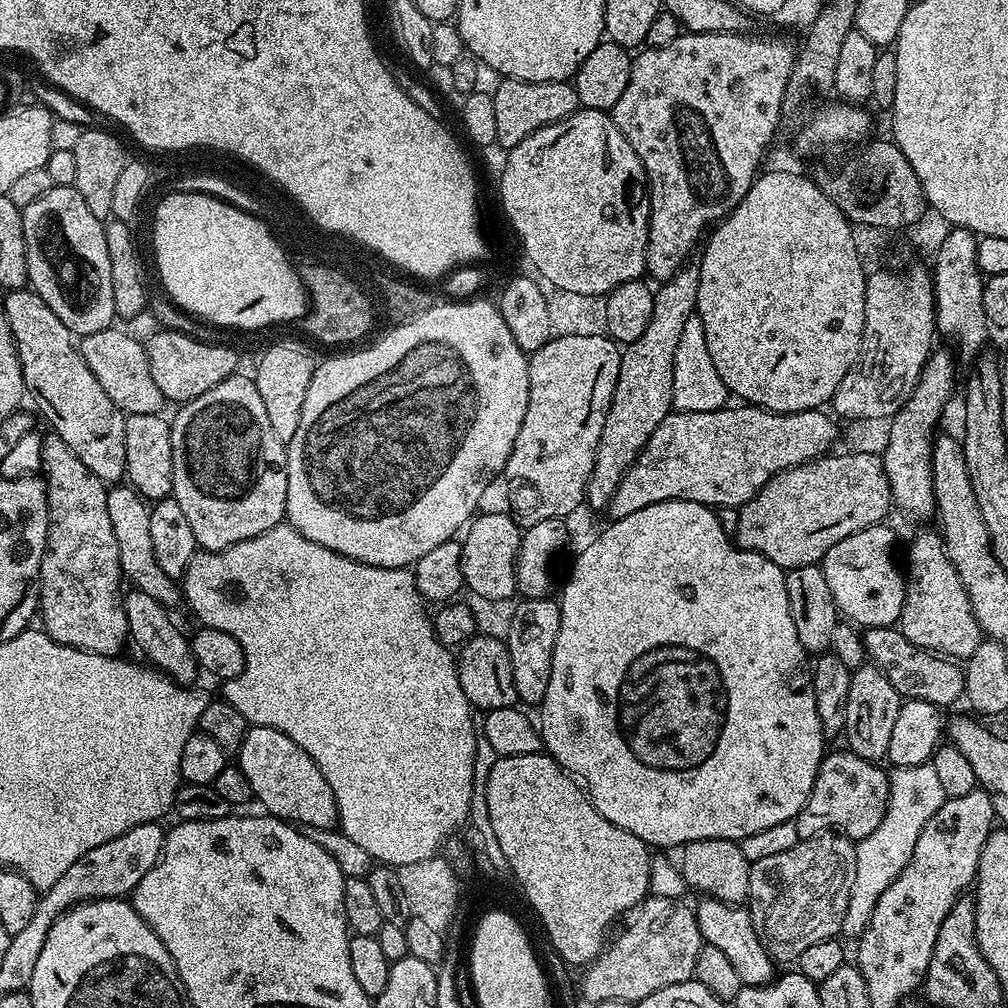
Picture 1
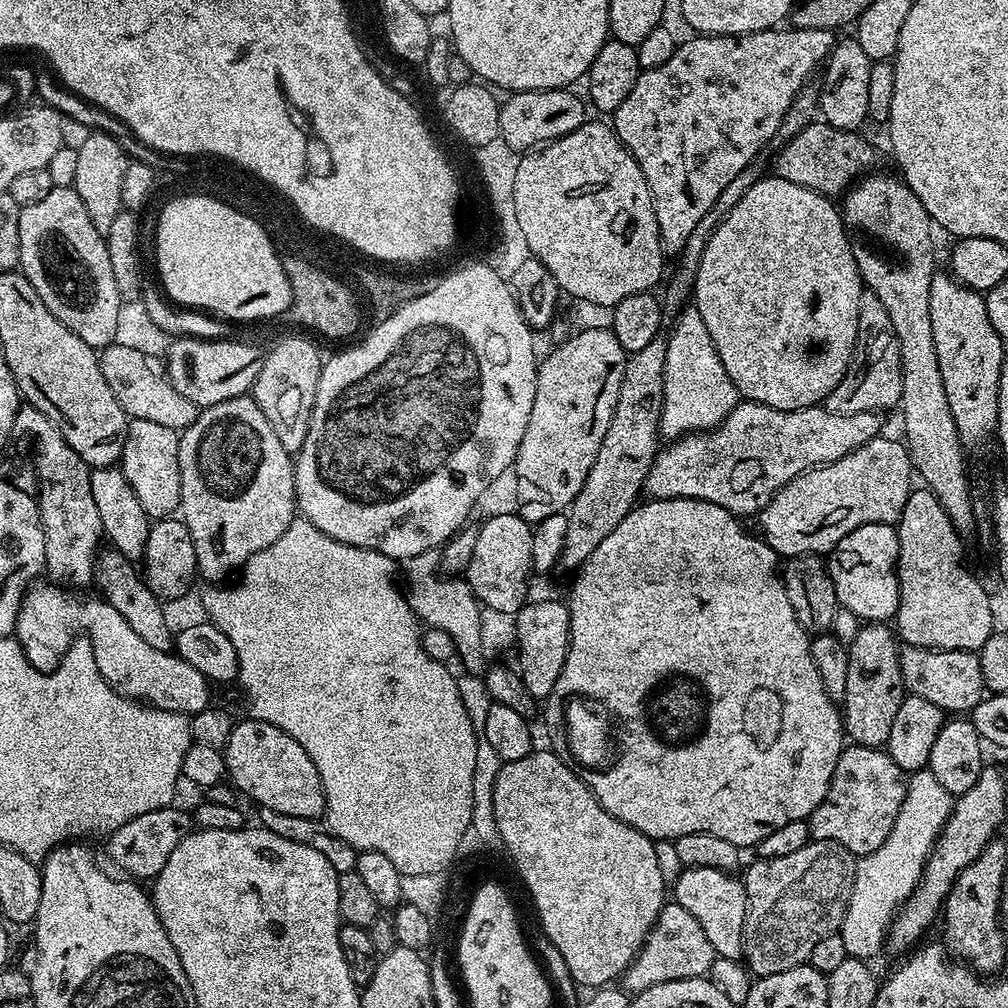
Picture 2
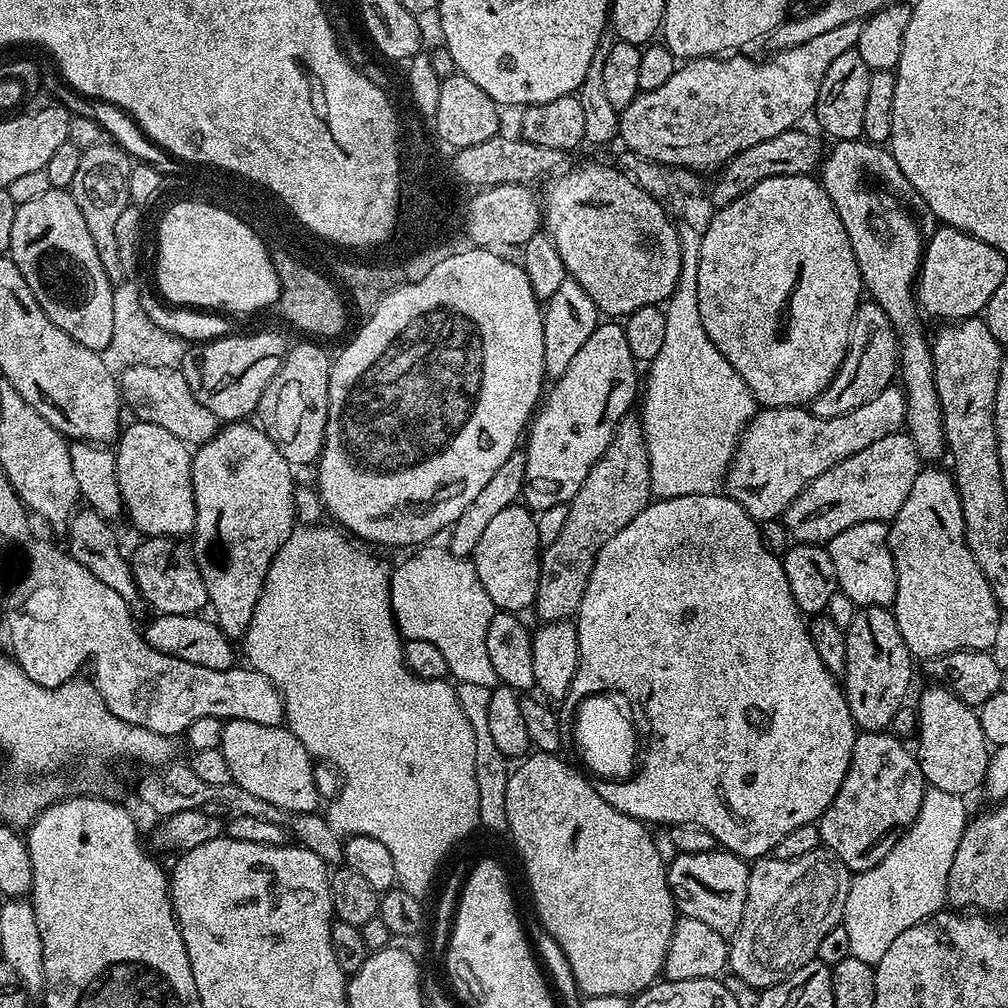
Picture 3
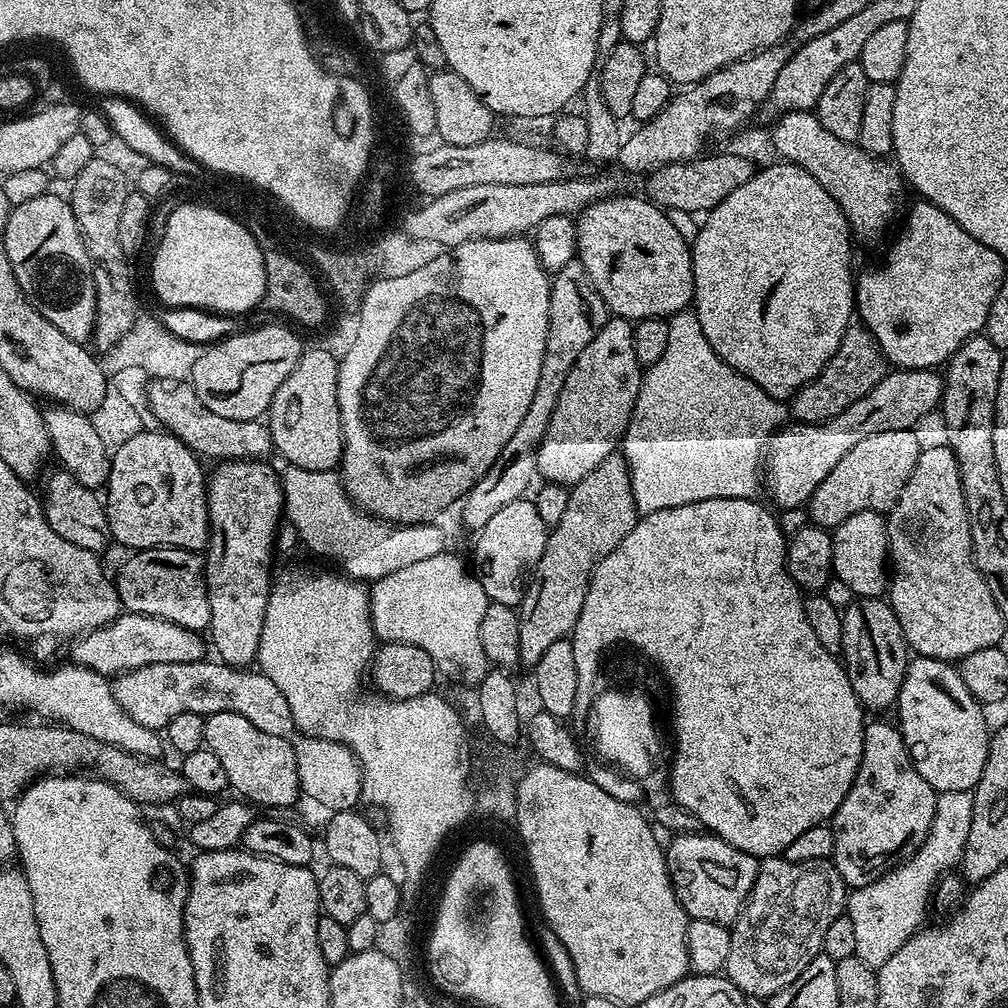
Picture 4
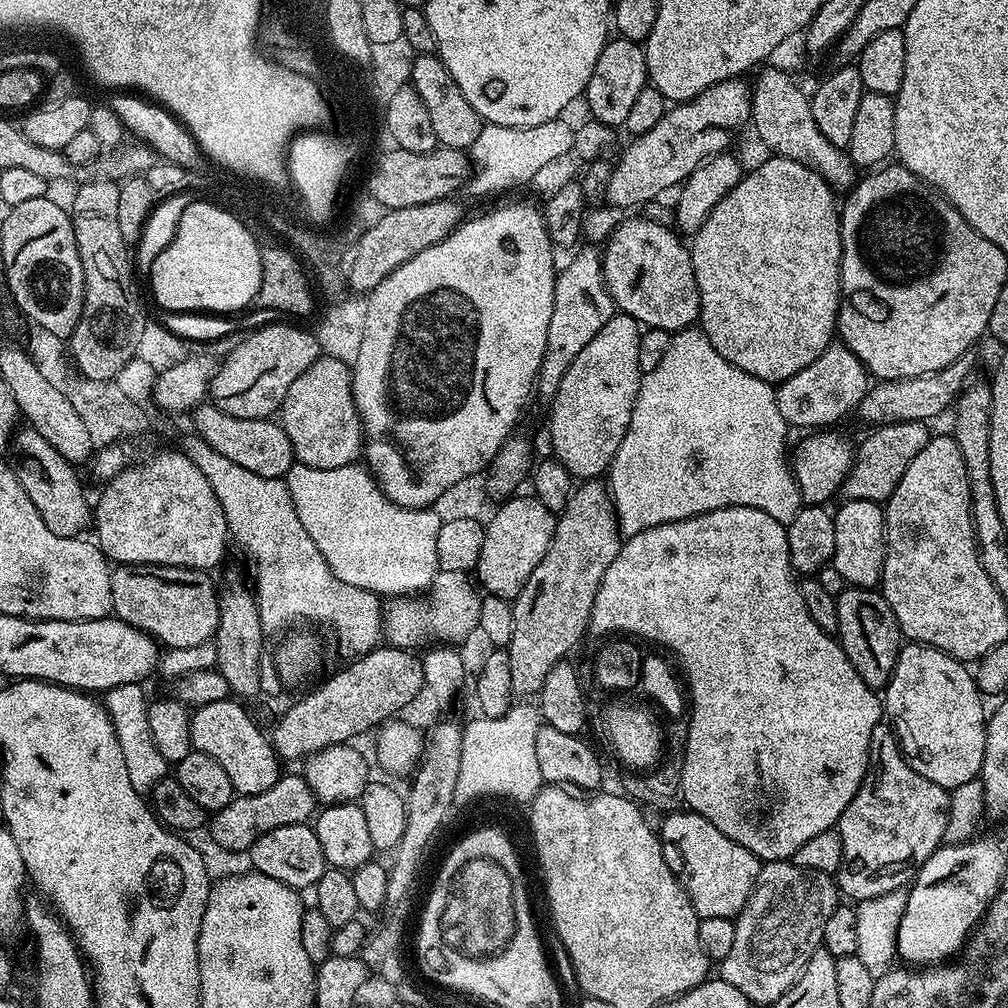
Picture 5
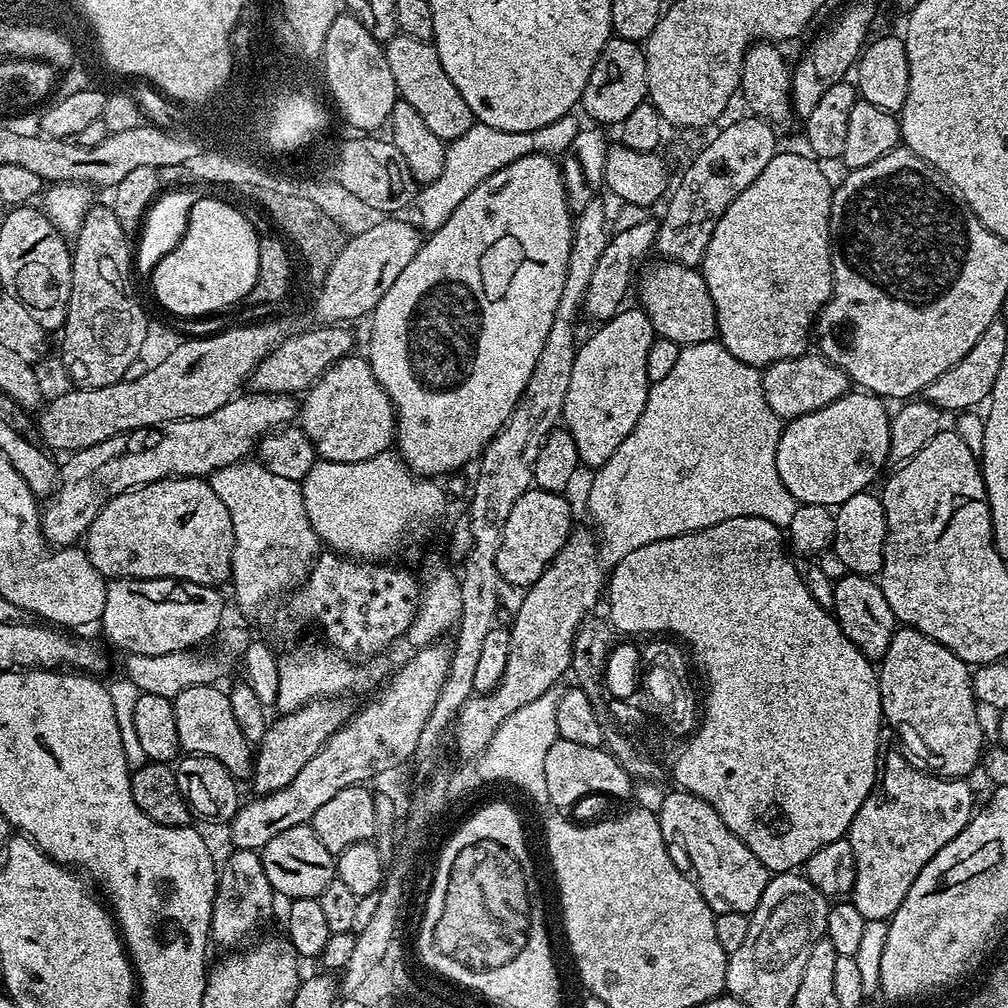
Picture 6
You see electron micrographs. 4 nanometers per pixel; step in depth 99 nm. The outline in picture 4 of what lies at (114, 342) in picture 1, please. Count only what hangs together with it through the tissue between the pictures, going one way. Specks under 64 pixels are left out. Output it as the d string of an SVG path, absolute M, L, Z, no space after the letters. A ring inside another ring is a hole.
M153 379L148 385L148 408L158 418L161 427L176 436L197 457L209 456L212 462L226 460L264 460L273 455L272 435L267 423L260 420L235 420L214 414L202 398L192 389L191 383L179 380Z

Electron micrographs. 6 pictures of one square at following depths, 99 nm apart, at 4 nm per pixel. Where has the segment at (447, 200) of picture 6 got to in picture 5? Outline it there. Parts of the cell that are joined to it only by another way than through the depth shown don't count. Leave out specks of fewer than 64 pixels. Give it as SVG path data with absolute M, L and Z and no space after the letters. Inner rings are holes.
M568 118L542 122L542 126L498 126L485 123L484 129L474 138L470 149L474 161L474 171L470 176L470 189L476 196L488 196L503 188L514 188L518 184L528 184L543 168L551 166L555 160L563 158L574 149L576 128Z

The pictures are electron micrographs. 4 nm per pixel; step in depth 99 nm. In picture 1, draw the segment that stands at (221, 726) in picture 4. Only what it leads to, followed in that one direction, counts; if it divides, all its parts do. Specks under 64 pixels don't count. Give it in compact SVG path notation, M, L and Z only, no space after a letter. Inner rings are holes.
M252 726L242 738L238 759L240 759L238 766L242 770L242 774L246 774L246 782L250 782L250 790L255 803L257 805L260 803L264 807L261 809L267 815L277 816L280 820L287 820L297 826L303 826L305 829L332 830L337 827L340 815L334 802L334 790L330 790L330 782L326 782L326 778L322 778L322 770L318 770L314 758L310 758L310 754L306 754L306 750L302 750L302 746L298 746L298 742L290 742L290 738L286 738L286 734L282 734L278 730L270 730L266 726Z

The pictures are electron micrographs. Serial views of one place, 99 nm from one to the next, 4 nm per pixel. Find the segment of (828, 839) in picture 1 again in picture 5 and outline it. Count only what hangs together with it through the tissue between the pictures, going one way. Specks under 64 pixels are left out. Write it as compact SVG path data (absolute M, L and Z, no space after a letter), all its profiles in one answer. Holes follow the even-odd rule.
M791 859L767 861L756 879L756 889L750 894L739 916L735 917L734 947L724 960L719 961L719 975L730 986L742 990L753 1005L775 1005L776 1000L796 984L798 977L806 970L806 962L810 962L812 955L823 945L826 922L841 900L837 881L829 873L794 866Z

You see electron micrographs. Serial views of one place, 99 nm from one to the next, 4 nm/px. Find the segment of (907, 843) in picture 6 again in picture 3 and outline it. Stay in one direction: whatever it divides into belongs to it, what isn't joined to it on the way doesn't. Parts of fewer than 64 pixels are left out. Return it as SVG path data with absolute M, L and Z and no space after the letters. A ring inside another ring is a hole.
M885 730L860 732L857 735L846 778L842 778L842 786L838 786L834 802L830 802L830 806L820 815L818 821L821 845L837 856L853 874L878 866L878 862L882 862L882 858L886 858L886 854L890 854L892 847L900 841L901 833L892 831L895 828L903 830L910 827L914 818L918 818L918 810L922 806L926 781L916 760L915 751L909 745L907 748L898 737L891 736L892 734Z

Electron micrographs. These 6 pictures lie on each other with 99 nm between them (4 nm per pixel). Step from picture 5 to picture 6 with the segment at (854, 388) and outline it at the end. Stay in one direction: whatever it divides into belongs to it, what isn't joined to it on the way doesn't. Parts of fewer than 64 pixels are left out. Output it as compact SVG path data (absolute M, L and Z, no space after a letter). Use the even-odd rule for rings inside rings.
M805 354L774 362L761 371L762 394L766 394L770 410L774 410L774 414L779 416L781 421L789 422L798 419L800 415L822 410L824 406L842 398L849 391L849 378L838 365L830 363L823 355L812 355Z

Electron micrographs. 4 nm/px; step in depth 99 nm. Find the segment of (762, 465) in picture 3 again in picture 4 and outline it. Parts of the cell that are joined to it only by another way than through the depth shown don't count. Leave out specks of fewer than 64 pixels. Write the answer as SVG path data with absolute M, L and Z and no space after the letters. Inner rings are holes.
M906 368L889 371L858 402L846 406L842 414L838 414L827 424L789 423L772 433L766 449L766 467L762 472L762 480L766 492L780 508L800 508L807 505L808 500L818 490L822 478L858 446L870 434L882 434L886 430L915 429L916 423L923 416L941 407L944 399L944 377L939 371L927 368Z

